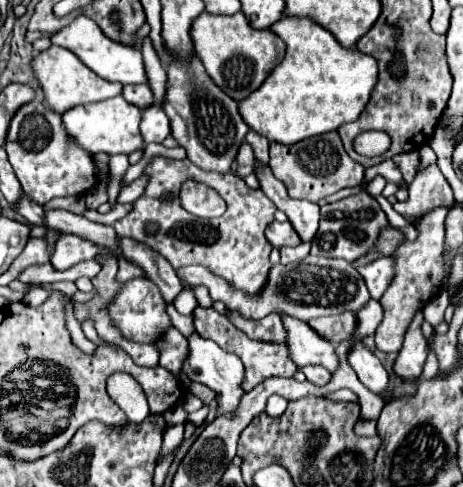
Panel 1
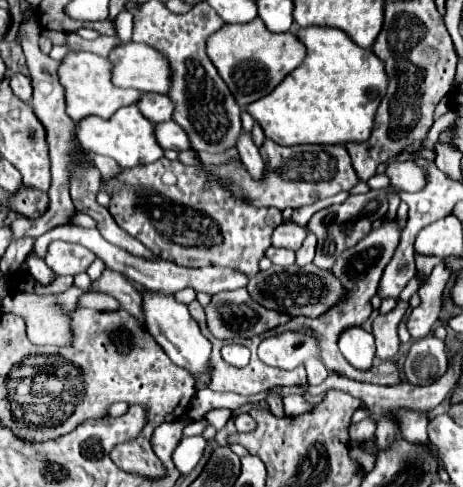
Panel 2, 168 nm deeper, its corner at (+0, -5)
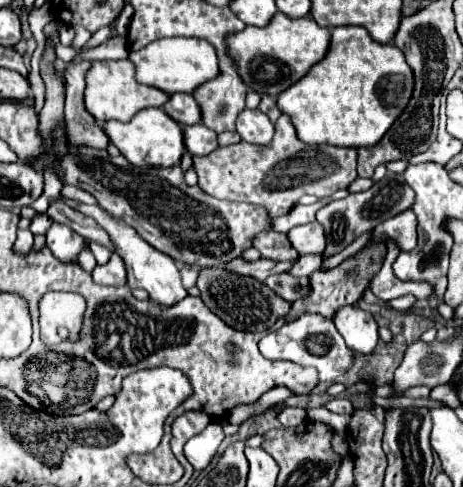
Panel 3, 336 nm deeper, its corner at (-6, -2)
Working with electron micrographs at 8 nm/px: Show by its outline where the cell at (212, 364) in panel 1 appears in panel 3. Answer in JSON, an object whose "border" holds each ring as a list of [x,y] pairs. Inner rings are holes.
{"border":[[[67,199],[65,203],[82,214],[93,217],[93,219],[109,233],[109,239],[111,239],[111,243],[113,243],[113,247],[115,247],[115,253],[125,261],[127,285],[129,285],[131,289],[135,289],[135,287],[145,289],[145,291],[149,293],[149,299],[153,299],[155,303],[161,303],[161,305],[165,305],[165,307],[171,307],[171,305],[175,305],[177,301],[181,301],[183,297],[187,297],[187,291],[185,291],[185,287],[181,285],[179,265],[177,265],[175,259],[171,259],[169,255],[165,255],[165,253],[157,251],[155,247],[151,247],[147,241],[143,241],[143,239],[139,237],[139,233],[137,233],[131,225],[127,225],[127,223],[123,223],[121,219],[113,217],[111,213],[103,211],[99,205],[87,205],[84,203],[83,205],[75,205],[73,201],[74,200]]]}

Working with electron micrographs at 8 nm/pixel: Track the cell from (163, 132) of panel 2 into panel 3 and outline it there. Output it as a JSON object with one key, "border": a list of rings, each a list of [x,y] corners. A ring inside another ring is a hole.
{"border":[[[203,123],[197,125],[187,125],[185,129],[185,147],[193,155],[209,155],[219,147],[217,143],[217,133],[205,127]]]}

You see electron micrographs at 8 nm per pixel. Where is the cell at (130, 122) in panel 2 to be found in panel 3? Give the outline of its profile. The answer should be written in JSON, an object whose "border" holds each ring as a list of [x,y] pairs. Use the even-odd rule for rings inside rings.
{"border":[[[143,109],[129,123],[107,121],[105,133],[111,143],[115,143],[117,149],[139,167],[175,167],[185,153],[183,127],[161,109]]]}

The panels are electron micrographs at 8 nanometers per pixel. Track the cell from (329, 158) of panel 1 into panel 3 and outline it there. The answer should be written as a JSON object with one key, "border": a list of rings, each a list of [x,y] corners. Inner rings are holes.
{"border":[[[281,115],[275,125],[275,137],[269,145],[251,145],[251,143],[237,143],[229,147],[219,147],[217,151],[205,155],[205,157],[193,157],[193,169],[199,175],[199,187],[217,197],[217,199],[227,199],[227,201],[245,201],[253,205],[265,207],[269,217],[279,217],[287,215],[293,205],[299,201],[303,193],[315,195],[315,197],[329,197],[339,189],[347,189],[355,179],[355,161],[357,161],[357,149],[351,147],[333,147],[333,145],[307,145],[301,143],[295,135],[295,127],[291,123],[289,115]]]}

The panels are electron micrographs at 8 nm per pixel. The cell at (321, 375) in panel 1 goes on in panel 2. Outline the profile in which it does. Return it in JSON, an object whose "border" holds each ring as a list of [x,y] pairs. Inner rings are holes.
{"border":[[[295,332],[271,336],[263,340],[259,346],[259,358],[267,365],[293,370],[295,366],[303,364],[311,386],[321,384],[329,374],[329,370],[323,366],[317,354],[317,342],[311,336]]]}

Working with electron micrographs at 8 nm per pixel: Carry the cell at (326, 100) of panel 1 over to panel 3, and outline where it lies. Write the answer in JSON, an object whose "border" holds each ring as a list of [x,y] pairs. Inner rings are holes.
{"border":[[[337,27],[331,33],[325,59],[313,65],[301,81],[277,95],[277,105],[291,117],[303,143],[373,147],[407,107],[413,85],[415,77],[399,47],[375,43],[365,27]]]}

